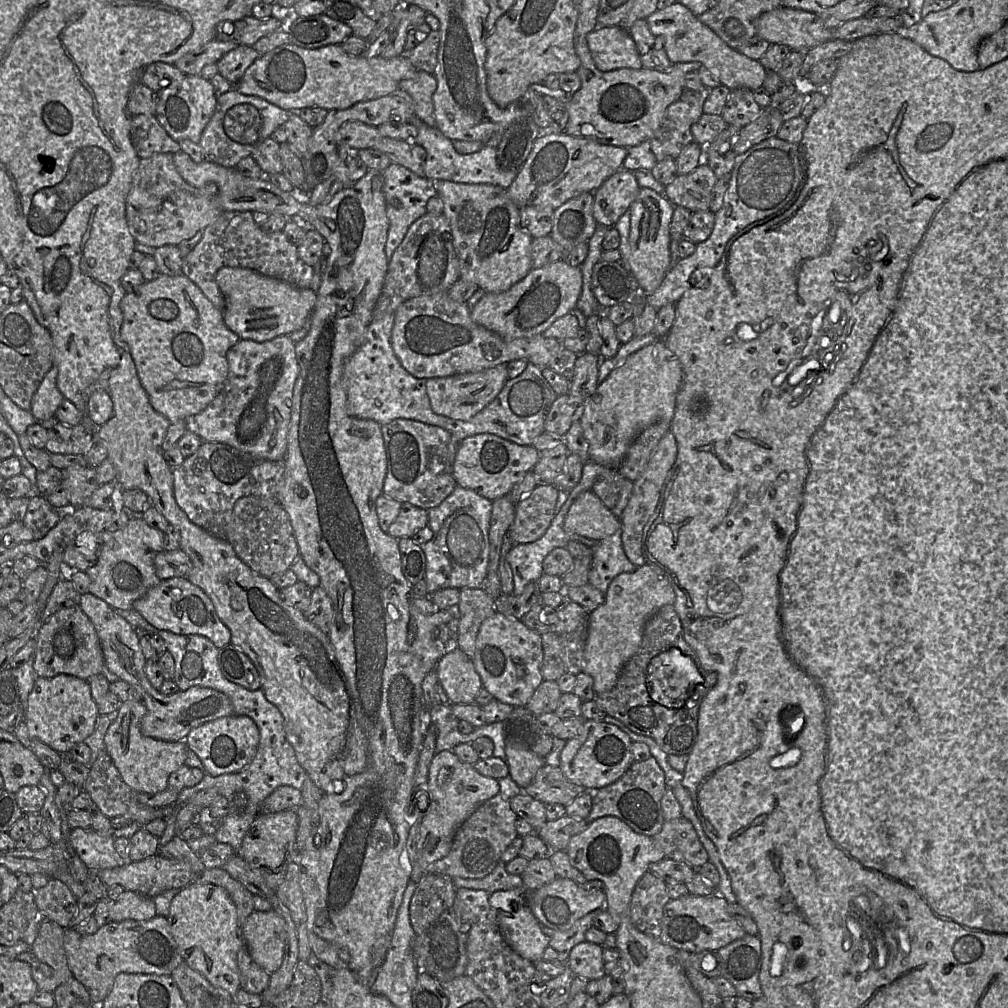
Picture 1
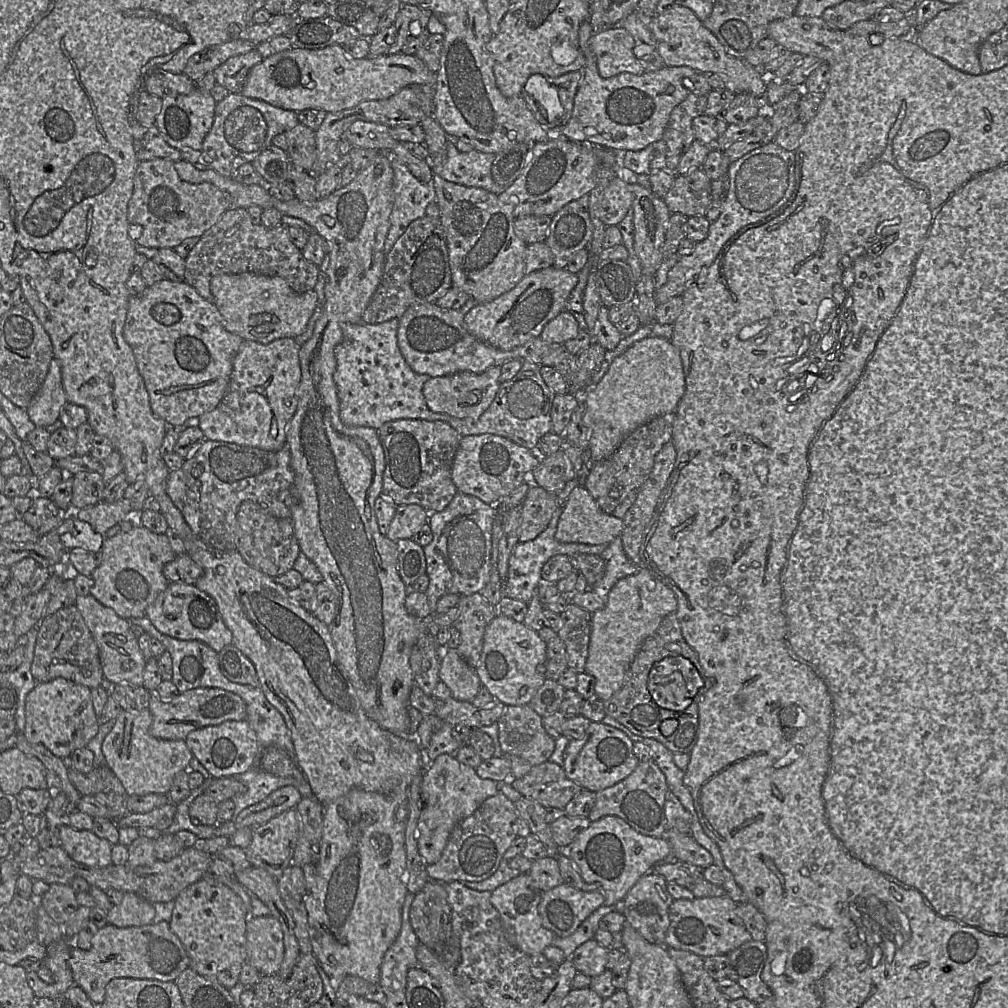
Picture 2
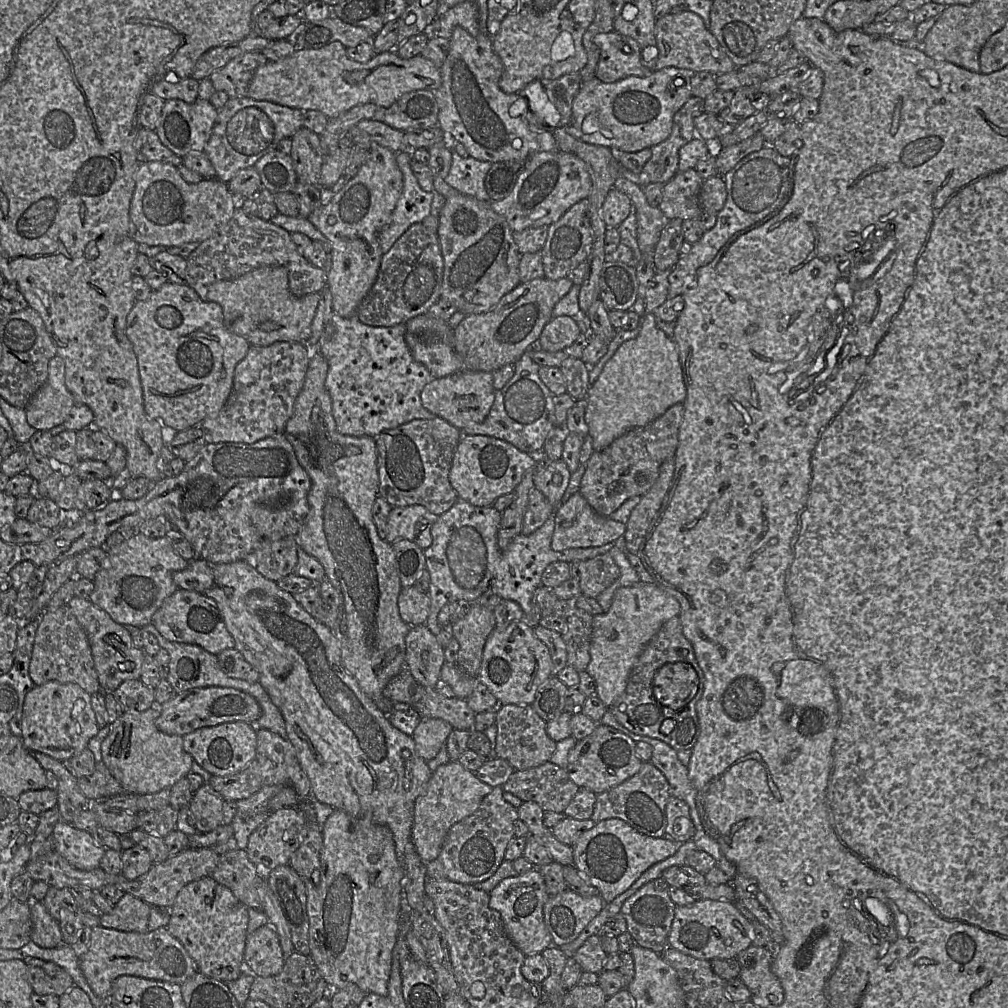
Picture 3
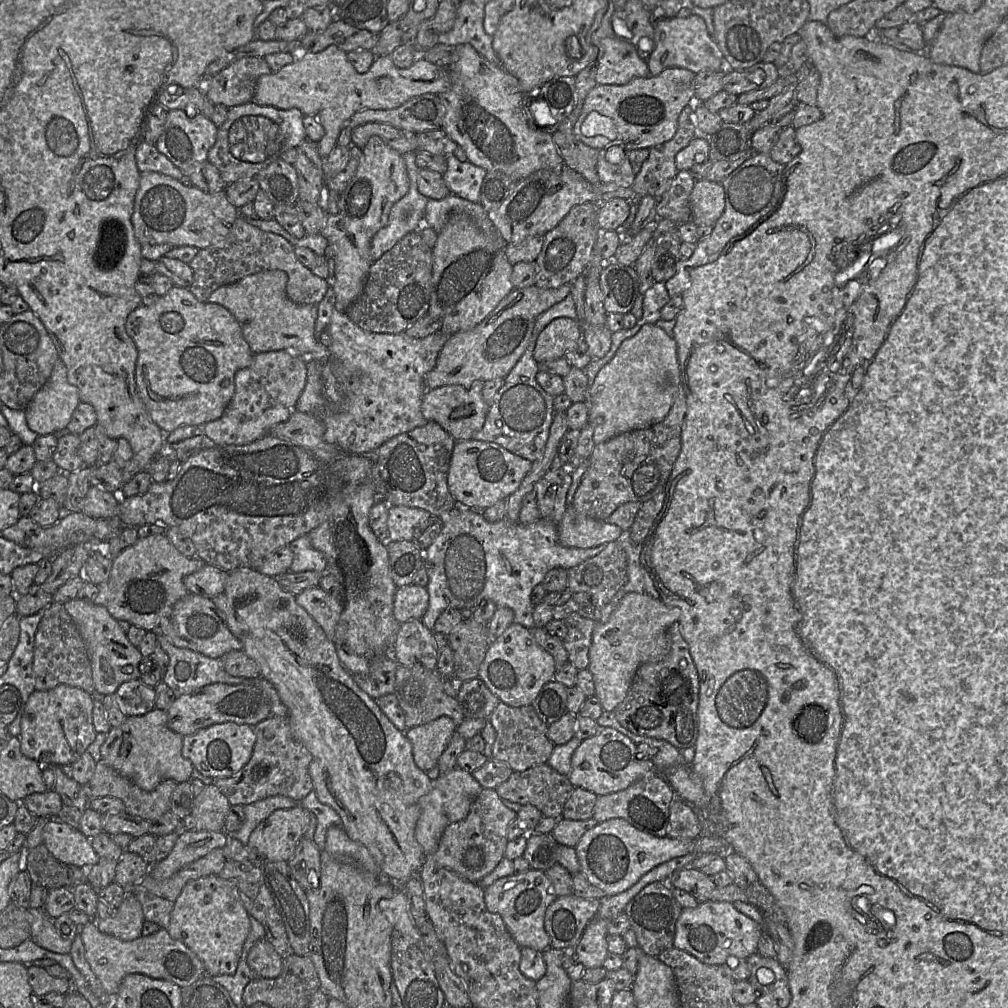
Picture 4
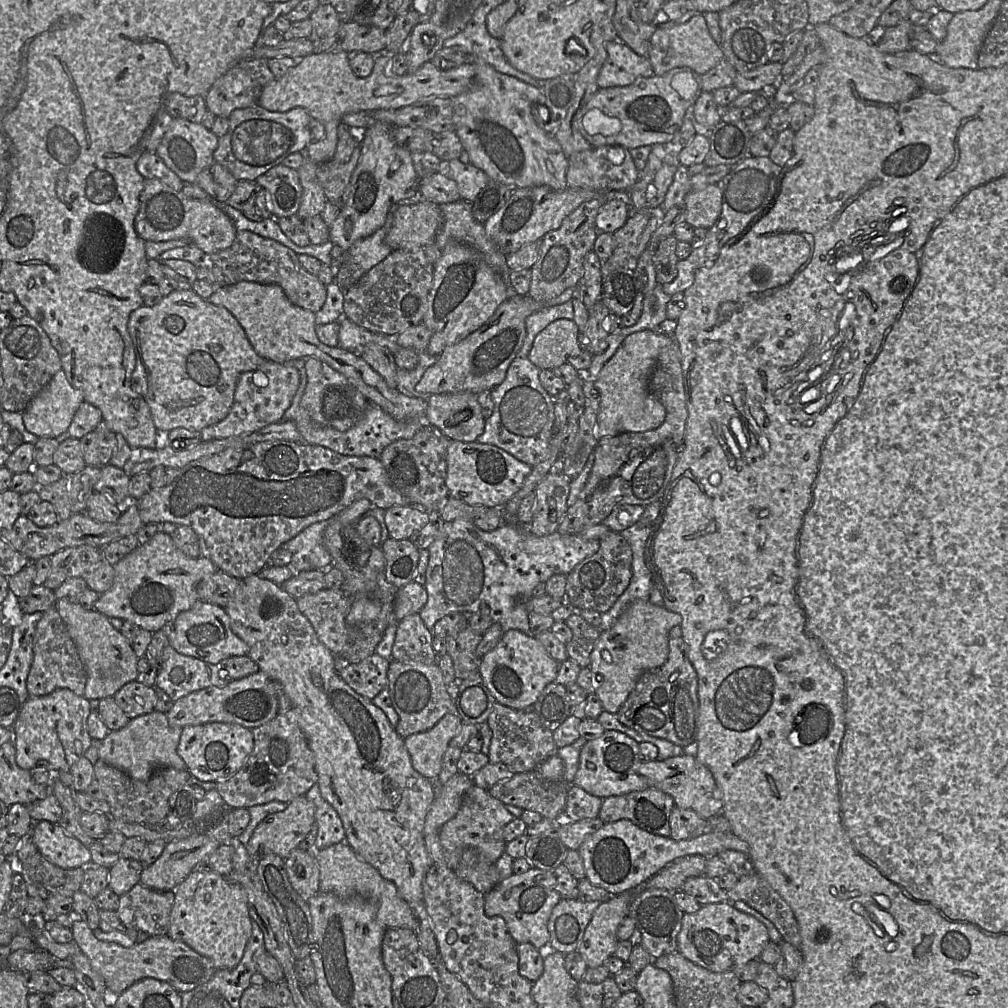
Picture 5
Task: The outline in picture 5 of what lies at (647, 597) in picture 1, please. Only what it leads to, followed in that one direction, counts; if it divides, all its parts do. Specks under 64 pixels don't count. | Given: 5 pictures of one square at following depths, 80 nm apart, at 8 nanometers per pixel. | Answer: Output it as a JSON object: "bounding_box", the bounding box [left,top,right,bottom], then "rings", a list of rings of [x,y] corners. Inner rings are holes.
{"bounding_box":[590,599,682,714],"rings":[[[646,599],[634,600],[608,630],[602,631],[590,655],[590,670],[594,675],[594,693],[599,697],[605,711],[616,714],[639,678],[647,671],[662,666],[669,654],[669,632],[680,625],[682,617],[664,606],[657,606]]]}

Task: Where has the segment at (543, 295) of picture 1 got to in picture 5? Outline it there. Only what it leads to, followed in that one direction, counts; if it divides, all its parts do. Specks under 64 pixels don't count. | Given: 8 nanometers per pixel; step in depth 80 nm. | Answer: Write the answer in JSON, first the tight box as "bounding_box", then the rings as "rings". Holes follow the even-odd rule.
{"bounding_box":[415,288,574,398],"rings":[[[568,288],[549,301],[536,301],[528,293],[507,298],[479,329],[447,347],[415,386],[415,393],[426,398],[433,394],[472,392],[479,394],[503,382],[508,367],[523,345],[526,318],[532,313],[573,299],[574,289]]]}

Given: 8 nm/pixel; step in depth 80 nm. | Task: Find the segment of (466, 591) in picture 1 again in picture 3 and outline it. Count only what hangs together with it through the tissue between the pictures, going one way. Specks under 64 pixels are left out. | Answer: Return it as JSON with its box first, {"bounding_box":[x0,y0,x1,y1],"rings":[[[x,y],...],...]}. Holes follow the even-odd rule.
{"bounding_box":[451,602,496,677],"rings":[[[471,602],[469,612],[451,624],[453,638],[459,643],[456,664],[472,677],[477,677],[487,638],[496,626],[494,610]]]}

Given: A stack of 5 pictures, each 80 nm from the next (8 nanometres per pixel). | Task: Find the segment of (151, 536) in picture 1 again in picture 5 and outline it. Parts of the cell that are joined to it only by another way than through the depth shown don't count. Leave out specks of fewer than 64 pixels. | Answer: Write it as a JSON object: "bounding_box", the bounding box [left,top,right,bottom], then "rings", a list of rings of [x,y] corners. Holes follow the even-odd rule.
{"bounding_box":[94,530,218,632],"rings":[[[159,530],[145,544],[123,557],[114,566],[112,586],[100,594],[94,609],[107,617],[130,621],[140,628],[157,632],[197,601],[197,585],[218,568],[208,558],[192,558],[174,544],[170,534]]]}

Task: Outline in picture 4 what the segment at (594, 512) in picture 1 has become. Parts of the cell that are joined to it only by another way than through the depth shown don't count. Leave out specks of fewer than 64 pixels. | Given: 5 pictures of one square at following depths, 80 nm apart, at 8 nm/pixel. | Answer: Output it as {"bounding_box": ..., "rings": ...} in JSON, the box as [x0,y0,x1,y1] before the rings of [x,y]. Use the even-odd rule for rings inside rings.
{"bounding_box":[556,505,622,548],"rings":[[[569,505],[556,525],[558,543],[564,547],[591,548],[616,541],[622,529],[606,521],[580,514]]]}

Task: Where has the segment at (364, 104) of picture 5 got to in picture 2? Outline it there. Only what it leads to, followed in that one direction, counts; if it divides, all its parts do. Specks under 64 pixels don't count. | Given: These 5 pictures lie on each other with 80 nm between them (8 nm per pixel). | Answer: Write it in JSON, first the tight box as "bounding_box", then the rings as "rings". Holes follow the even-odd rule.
{"bounding_box":[240,44,436,112],"rings":[[[333,44],[321,49],[291,49],[275,53],[254,65],[240,92],[248,98],[259,99],[273,106],[295,112],[305,109],[321,109],[326,112],[340,112],[368,100],[390,98],[409,86],[435,86],[436,74],[415,55],[387,54],[356,59],[348,56],[342,45]]]}

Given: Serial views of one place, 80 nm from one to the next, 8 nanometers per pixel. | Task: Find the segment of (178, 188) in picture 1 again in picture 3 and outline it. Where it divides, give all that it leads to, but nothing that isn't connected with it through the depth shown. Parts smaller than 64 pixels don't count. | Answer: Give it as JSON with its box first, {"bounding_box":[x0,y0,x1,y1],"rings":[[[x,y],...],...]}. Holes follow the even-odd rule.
{"bounding_box":[130,161,240,248],"rings":[[[158,161],[141,163],[130,204],[130,236],[138,244],[172,248],[210,238],[233,216],[240,199],[218,179],[188,183],[178,169]]]}

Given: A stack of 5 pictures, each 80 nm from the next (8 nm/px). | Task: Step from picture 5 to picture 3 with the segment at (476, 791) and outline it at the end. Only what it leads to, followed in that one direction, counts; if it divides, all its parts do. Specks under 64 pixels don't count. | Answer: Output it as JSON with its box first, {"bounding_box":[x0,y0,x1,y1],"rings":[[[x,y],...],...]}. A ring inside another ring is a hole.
{"bounding_box":[426,787,518,884],"rings":[[[493,787],[472,815],[450,828],[439,856],[426,864],[427,876],[462,884],[487,880],[504,861],[506,848],[515,838],[514,823],[518,818],[517,808],[504,800],[502,787]]]}

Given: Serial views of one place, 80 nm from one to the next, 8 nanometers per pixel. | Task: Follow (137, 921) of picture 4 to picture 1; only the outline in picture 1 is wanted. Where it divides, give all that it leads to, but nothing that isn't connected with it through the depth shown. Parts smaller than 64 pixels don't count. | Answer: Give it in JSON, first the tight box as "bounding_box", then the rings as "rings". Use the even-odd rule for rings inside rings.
{"bounding_box":[110,890,156,922],"rings":[[[125,890],[110,908],[110,916],[113,922],[150,920],[156,916],[154,899],[130,890]]]}

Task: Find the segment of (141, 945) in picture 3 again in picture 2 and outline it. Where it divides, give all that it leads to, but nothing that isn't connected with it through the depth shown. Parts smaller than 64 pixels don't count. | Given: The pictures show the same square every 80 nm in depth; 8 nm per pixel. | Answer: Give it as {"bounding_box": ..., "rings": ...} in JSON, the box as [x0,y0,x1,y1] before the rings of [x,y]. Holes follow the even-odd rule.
{"bounding_box":[69,921,190,1005],"rings":[[[161,921],[139,927],[119,928],[111,924],[98,929],[91,940],[91,947],[82,950],[72,947],[70,950],[69,967],[74,983],[81,987],[90,1000],[101,1005],[106,996],[108,983],[117,977],[131,977],[140,979],[155,979],[159,981],[175,981],[179,975],[190,966],[190,959],[179,938],[170,930],[169,923]]]}

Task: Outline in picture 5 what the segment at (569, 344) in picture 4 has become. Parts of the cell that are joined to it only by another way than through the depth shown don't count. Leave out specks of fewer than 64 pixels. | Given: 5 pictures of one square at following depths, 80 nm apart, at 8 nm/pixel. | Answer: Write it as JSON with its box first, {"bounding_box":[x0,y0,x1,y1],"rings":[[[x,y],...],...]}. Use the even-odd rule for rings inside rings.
{"bounding_box":[529,319,582,370],"rings":[[[557,319],[535,338],[529,353],[530,361],[540,369],[552,370],[564,364],[568,357],[582,352],[580,332],[570,319]]]}

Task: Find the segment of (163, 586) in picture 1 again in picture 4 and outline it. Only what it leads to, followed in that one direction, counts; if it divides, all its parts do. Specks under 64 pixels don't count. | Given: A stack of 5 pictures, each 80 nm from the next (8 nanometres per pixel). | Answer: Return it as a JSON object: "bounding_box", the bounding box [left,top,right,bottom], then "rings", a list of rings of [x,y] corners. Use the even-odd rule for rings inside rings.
{"bounding_box":[158,593,242,659],"rings":[[[188,593],[178,600],[169,616],[164,616],[158,631],[176,647],[188,648],[207,657],[218,659],[232,650],[242,650],[242,643],[228,629],[224,613],[209,598]]]}

